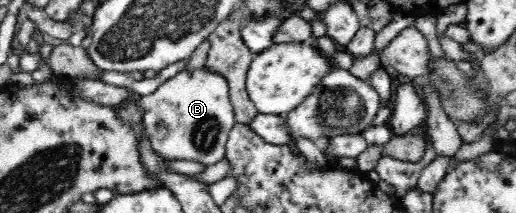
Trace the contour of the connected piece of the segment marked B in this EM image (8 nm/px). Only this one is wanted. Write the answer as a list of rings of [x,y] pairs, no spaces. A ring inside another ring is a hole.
[[[182,70],[156,88],[150,95],[140,95],[128,88],[102,80],[70,79],[80,98],[102,105],[134,103],[142,109],[142,119],[150,146],[166,161],[188,160],[202,164],[204,169],[224,159],[226,139],[236,124],[234,109],[228,95],[228,82],[220,74],[206,70]]]

